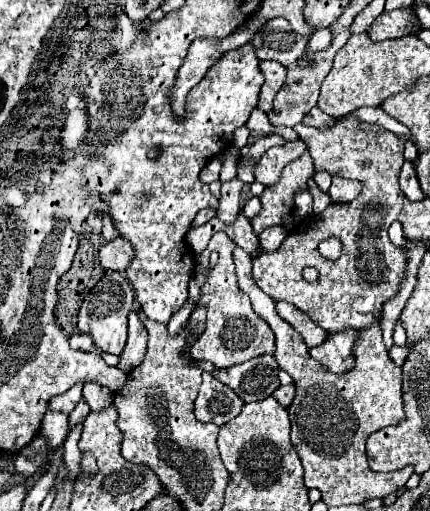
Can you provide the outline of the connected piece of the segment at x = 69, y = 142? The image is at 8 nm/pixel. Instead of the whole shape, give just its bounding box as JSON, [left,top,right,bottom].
[60,113,88,149]

